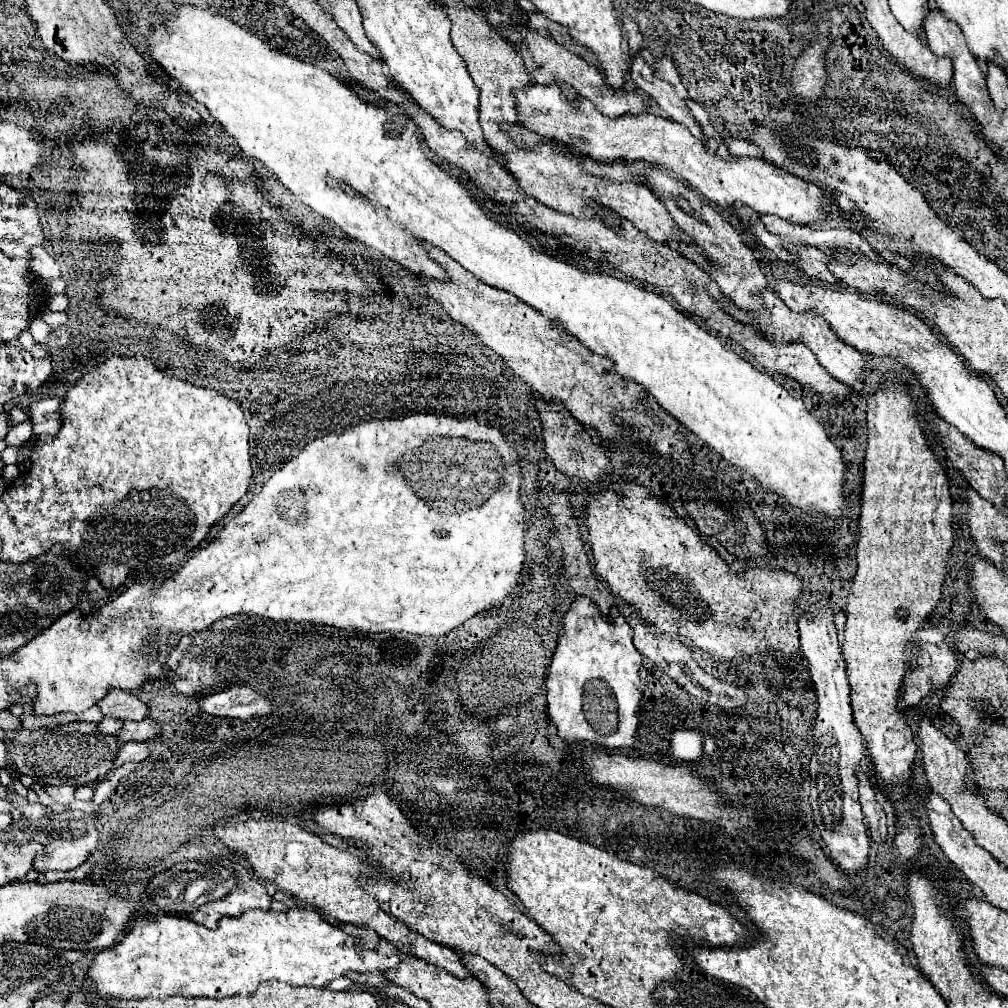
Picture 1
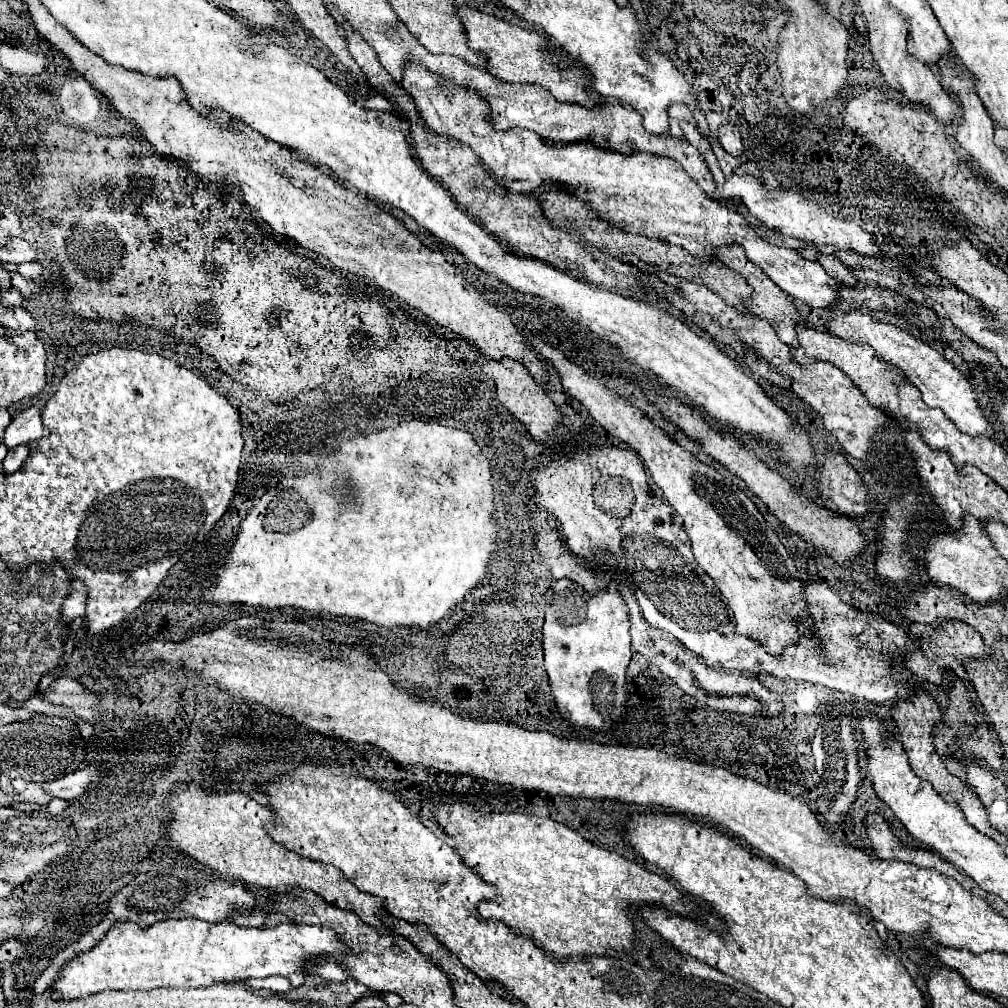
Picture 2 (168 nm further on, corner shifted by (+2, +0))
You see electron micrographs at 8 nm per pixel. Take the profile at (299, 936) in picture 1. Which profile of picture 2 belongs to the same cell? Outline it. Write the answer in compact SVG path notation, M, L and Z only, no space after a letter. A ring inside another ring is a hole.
M195 918L163 920L149 928L139 928L135 922L113 922L105 936L89 950L67 960L59 970L57 980L49 986L51 1000L77 1000L105 990L139 990L149 992L153 988L205 988L219 982L237 982L247 978L267 976L291 976L295 970L305 970L307 956L341 956L349 954L349 948L341 944L337 932L325 926L307 924L279 924L277 928L241 928L231 922L209 924Z

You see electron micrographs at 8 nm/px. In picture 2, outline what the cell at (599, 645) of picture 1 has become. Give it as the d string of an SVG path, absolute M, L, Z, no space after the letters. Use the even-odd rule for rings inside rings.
M569 578L555 580L547 592L541 634L543 666L549 674L551 692L561 716L573 726L611 728L625 710L625 670L631 660L629 610L619 592L619 584L611 582L597 594L589 594Z

